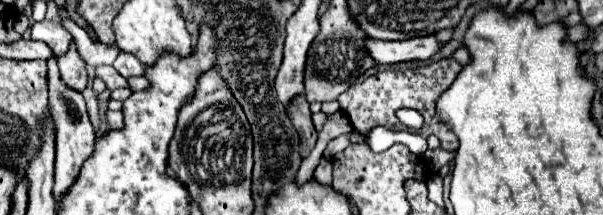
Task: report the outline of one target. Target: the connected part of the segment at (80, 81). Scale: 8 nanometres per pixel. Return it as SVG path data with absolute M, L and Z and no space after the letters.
M74 40L70 42L70 52L66 52L66 56L58 56L58 66L60 66L60 76L62 80L74 88L74 90L84 90L88 80L86 80L86 64L82 60L82 56L76 50Z

